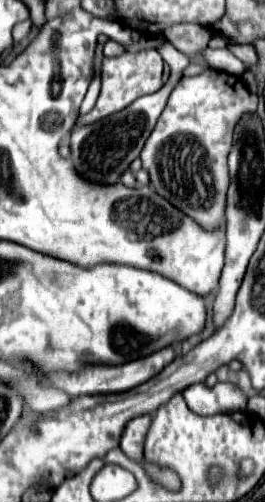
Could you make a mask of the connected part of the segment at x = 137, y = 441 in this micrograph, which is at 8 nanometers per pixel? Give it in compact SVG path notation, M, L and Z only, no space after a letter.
M140 415L140 417L134 417L132 421L128 421L128 425L124 427L122 431L122 439L120 439L120 449L140 461L142 457L142 445L144 445L144 439L146 439L146 431L150 427L150 415Z

